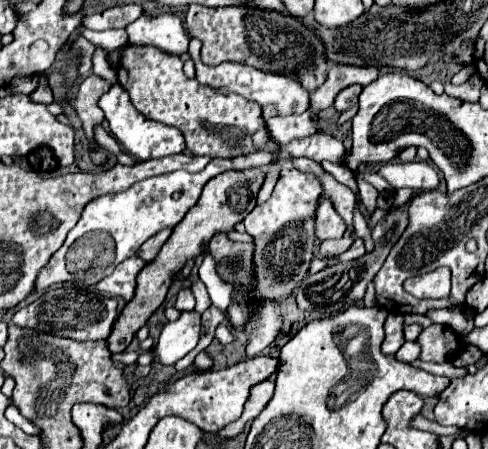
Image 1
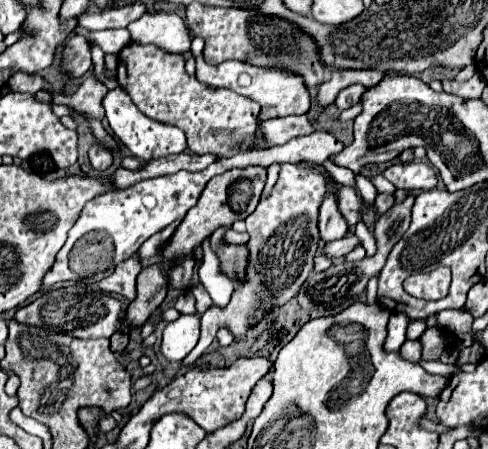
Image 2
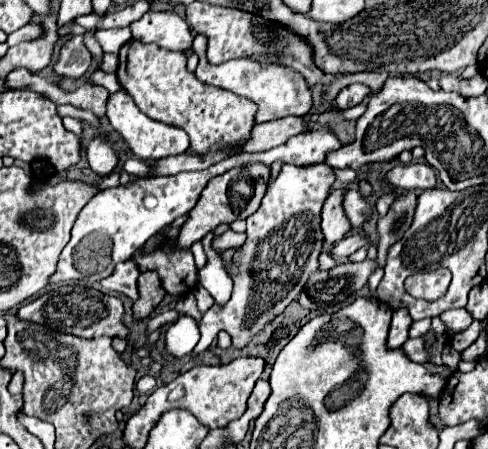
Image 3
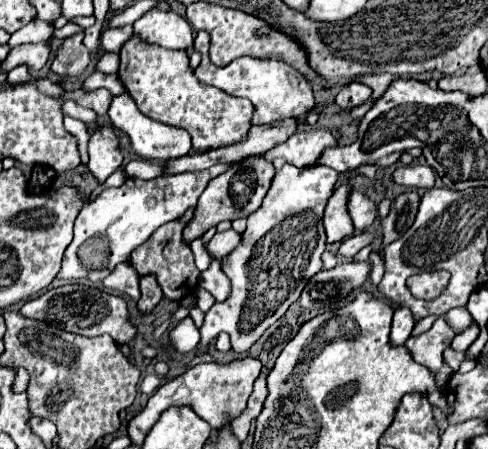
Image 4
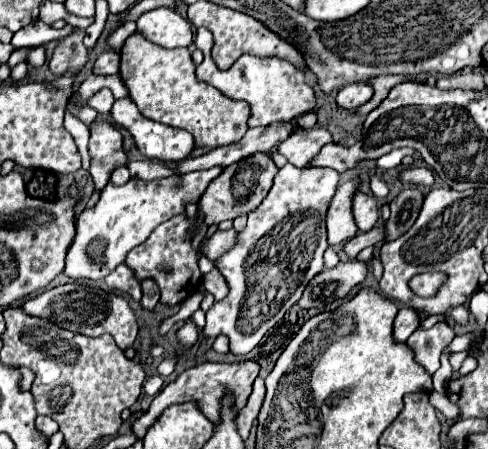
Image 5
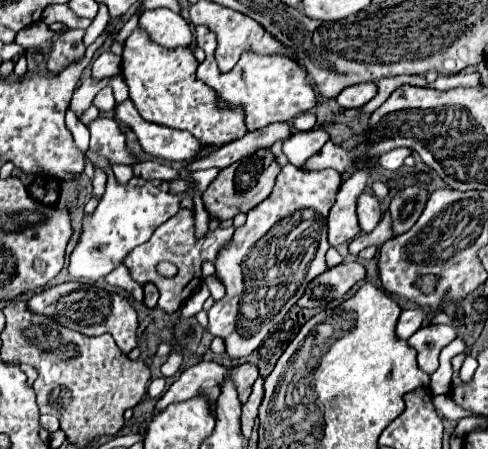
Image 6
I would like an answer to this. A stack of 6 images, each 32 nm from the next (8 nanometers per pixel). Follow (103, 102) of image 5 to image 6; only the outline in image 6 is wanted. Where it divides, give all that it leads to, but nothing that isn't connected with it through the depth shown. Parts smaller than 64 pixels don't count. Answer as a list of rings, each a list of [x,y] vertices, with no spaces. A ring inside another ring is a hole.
[[[110,86],[102,88],[102,90],[96,94],[96,98],[94,98],[94,106],[98,106],[100,112],[110,112],[110,110],[116,106],[116,102],[114,102],[114,94],[112,94],[112,88],[110,88]]]

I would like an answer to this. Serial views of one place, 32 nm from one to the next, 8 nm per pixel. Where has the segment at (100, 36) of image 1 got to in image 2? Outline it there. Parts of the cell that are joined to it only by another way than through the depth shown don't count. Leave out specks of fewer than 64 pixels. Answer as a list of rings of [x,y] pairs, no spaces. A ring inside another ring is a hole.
[[[82,26],[74,28],[74,34],[82,34],[86,38],[92,38],[104,52],[112,52],[118,54],[122,50],[122,46],[126,46],[130,42],[130,32],[124,30],[98,30],[98,32],[90,32]]]

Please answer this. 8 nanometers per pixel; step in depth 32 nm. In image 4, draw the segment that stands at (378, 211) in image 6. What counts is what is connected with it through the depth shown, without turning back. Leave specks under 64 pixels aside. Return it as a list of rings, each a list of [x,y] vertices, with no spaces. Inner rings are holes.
[[[352,192],[350,194],[350,202],[348,202],[348,210],[352,216],[352,222],[356,226],[356,232],[364,232],[368,226],[372,226],[372,222],[378,216],[378,206],[372,198],[368,198],[362,192]]]

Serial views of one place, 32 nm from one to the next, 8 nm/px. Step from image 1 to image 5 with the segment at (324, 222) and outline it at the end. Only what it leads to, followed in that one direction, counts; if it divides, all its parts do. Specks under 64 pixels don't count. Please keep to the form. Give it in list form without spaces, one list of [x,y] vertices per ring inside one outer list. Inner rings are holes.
[[[356,174],[352,180],[338,186],[336,196],[328,208],[326,216],[327,241],[330,246],[348,242],[358,234],[354,216],[352,216],[352,196],[358,192],[364,176]]]

